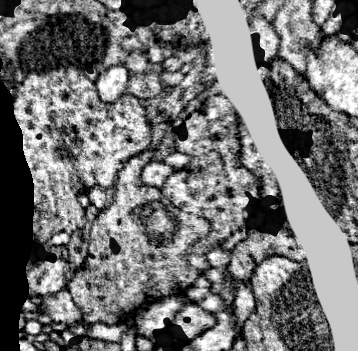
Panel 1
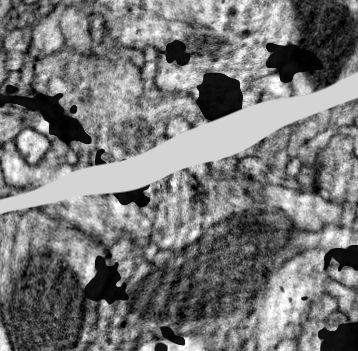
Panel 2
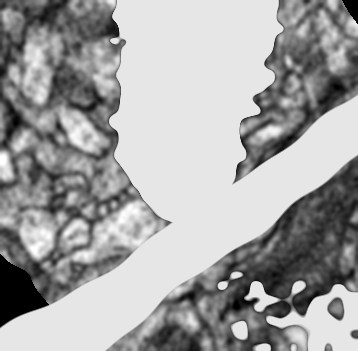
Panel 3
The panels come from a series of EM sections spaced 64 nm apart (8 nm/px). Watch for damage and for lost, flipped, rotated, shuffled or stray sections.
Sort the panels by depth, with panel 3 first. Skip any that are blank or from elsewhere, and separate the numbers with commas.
3, 2, 1

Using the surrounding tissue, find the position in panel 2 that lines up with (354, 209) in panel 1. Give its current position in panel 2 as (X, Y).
(139, 323)

